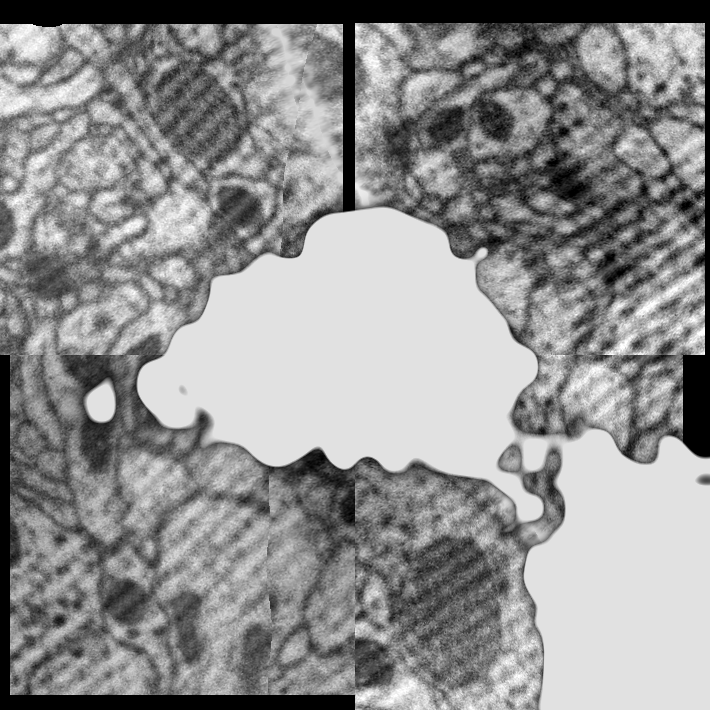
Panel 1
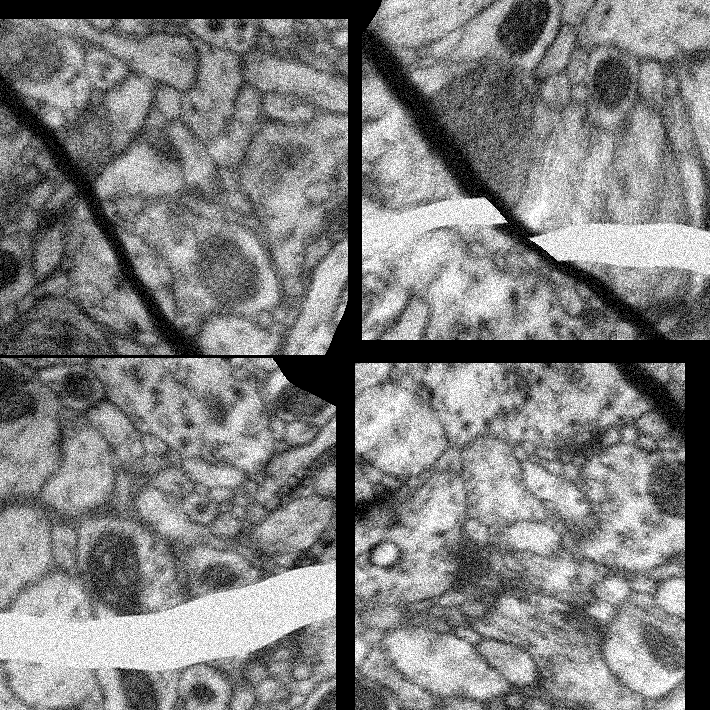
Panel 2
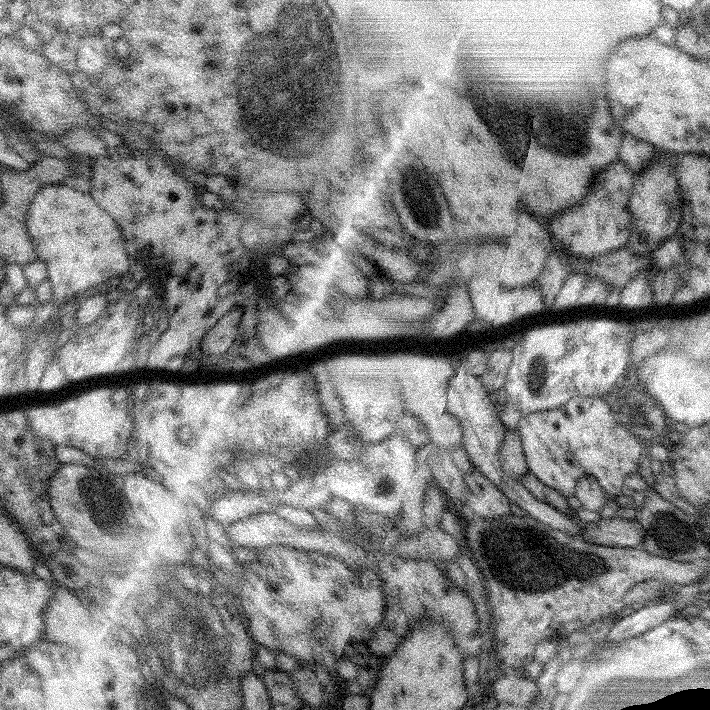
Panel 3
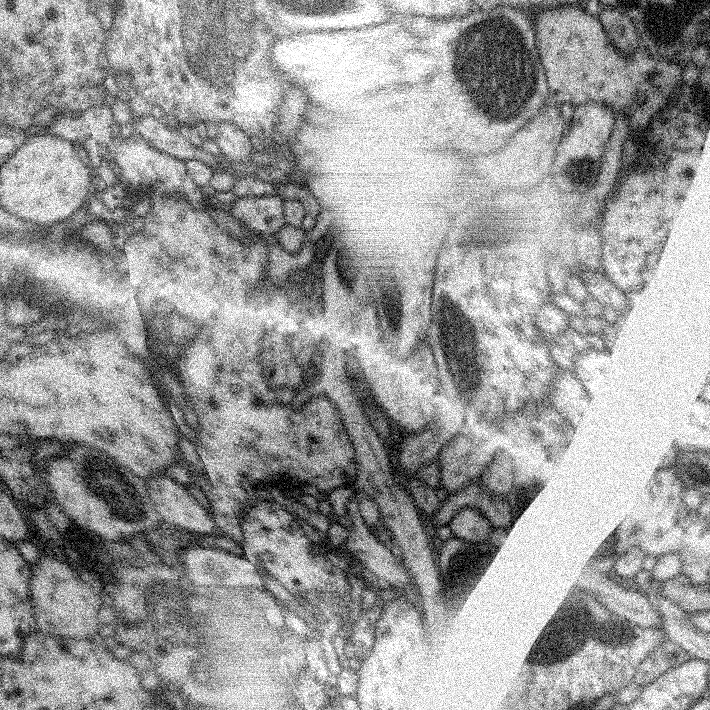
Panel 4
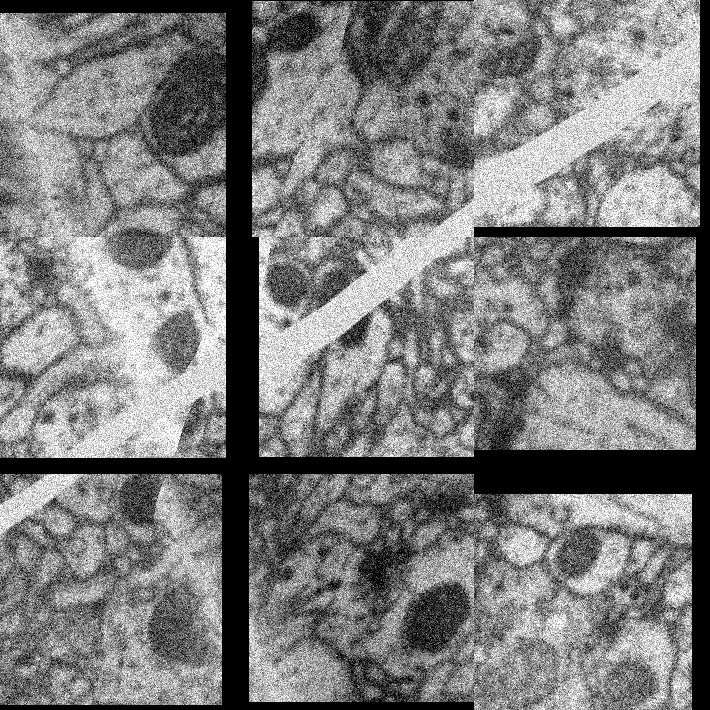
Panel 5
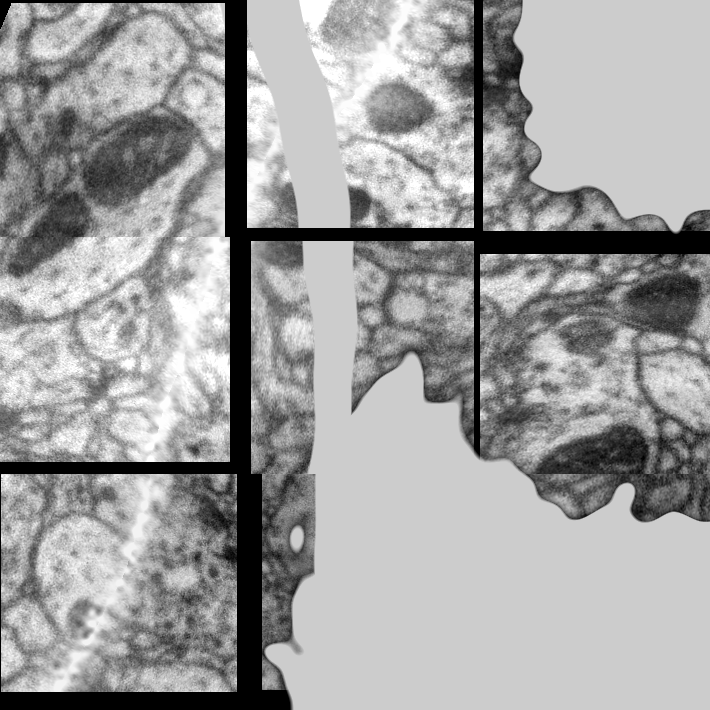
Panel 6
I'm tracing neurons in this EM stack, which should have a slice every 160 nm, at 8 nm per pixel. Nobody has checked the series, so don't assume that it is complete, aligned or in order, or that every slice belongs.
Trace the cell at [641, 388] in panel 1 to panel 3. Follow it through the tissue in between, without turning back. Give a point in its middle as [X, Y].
[5, 230]

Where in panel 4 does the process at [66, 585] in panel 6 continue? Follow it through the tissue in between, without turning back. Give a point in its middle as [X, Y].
[41, 180]

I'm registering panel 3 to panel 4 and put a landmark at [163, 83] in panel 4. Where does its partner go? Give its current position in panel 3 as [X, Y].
[208, 145]

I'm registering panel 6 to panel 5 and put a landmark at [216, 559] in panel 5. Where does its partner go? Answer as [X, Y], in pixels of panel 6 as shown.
[578, 289]

